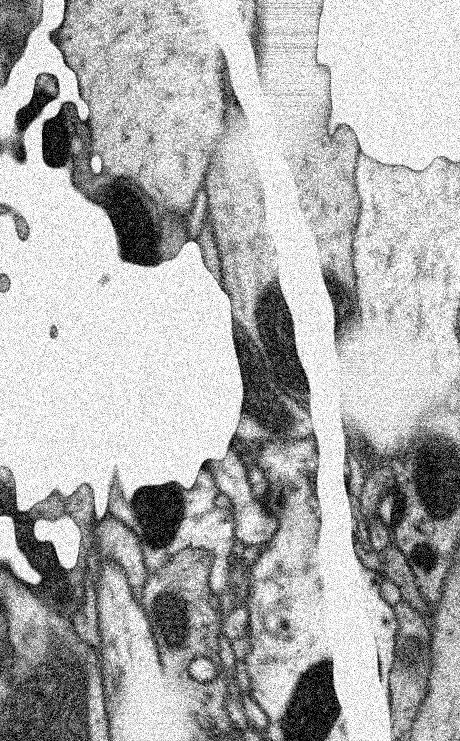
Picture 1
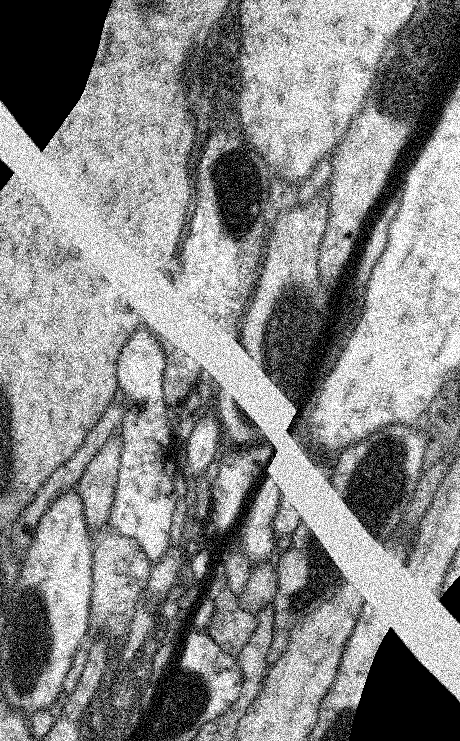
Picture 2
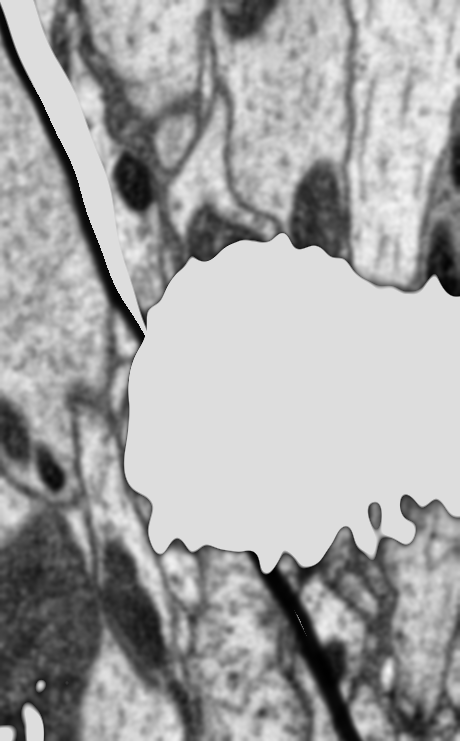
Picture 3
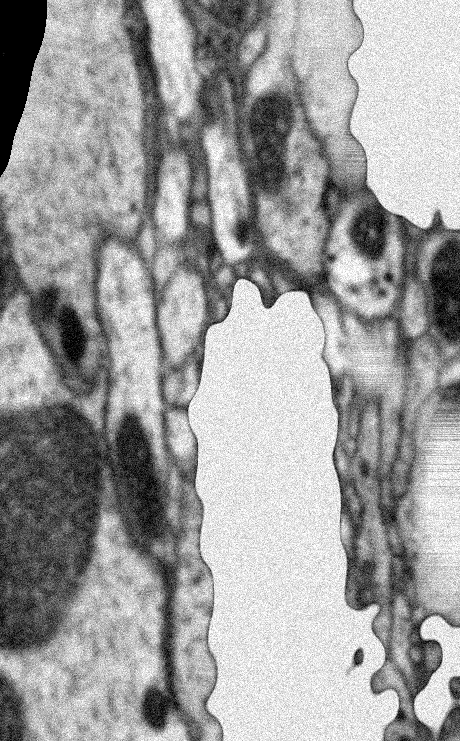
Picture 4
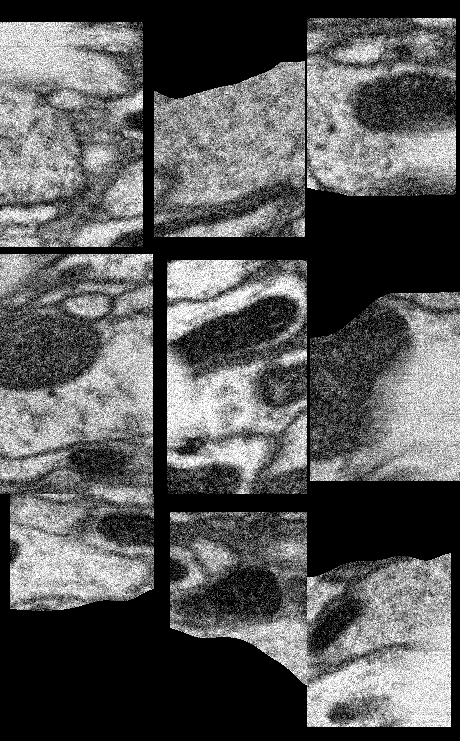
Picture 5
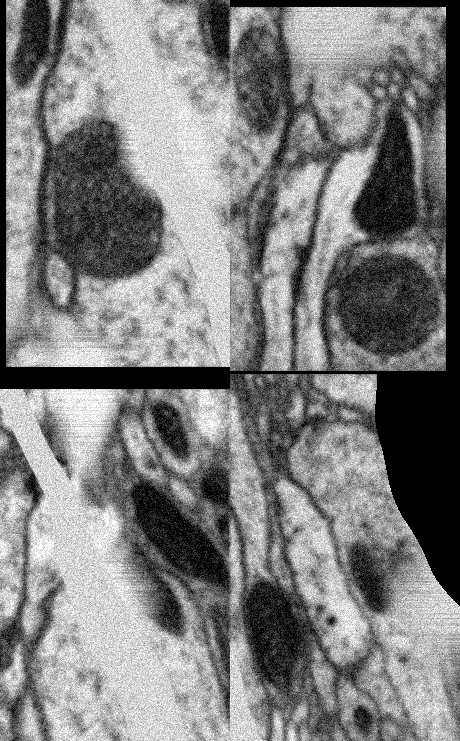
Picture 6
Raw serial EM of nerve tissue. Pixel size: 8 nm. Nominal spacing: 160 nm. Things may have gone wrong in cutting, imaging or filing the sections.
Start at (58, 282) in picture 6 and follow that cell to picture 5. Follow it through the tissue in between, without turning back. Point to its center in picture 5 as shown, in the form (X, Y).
(88, 305)

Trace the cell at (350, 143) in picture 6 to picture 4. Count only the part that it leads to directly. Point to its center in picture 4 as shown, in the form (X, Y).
(181, 310)

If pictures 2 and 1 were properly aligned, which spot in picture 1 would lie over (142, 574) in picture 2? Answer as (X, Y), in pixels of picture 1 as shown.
(204, 571)

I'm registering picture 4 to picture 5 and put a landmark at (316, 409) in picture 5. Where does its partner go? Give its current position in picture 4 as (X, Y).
(42, 487)

